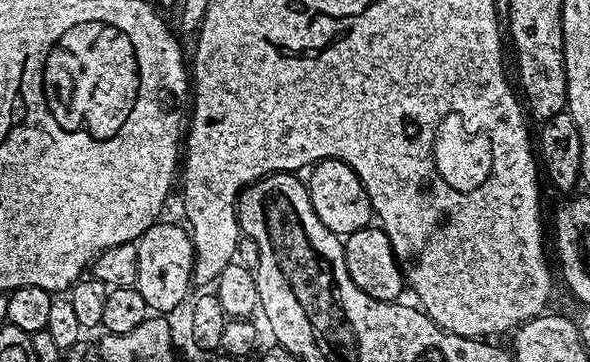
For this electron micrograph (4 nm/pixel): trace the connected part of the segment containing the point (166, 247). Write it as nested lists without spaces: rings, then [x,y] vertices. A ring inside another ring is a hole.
[[[159,220],[147,228],[138,239],[138,281],[136,288],[144,296],[147,307],[154,312],[174,310],[192,290],[194,276],[194,245],[185,225],[173,226]]]

